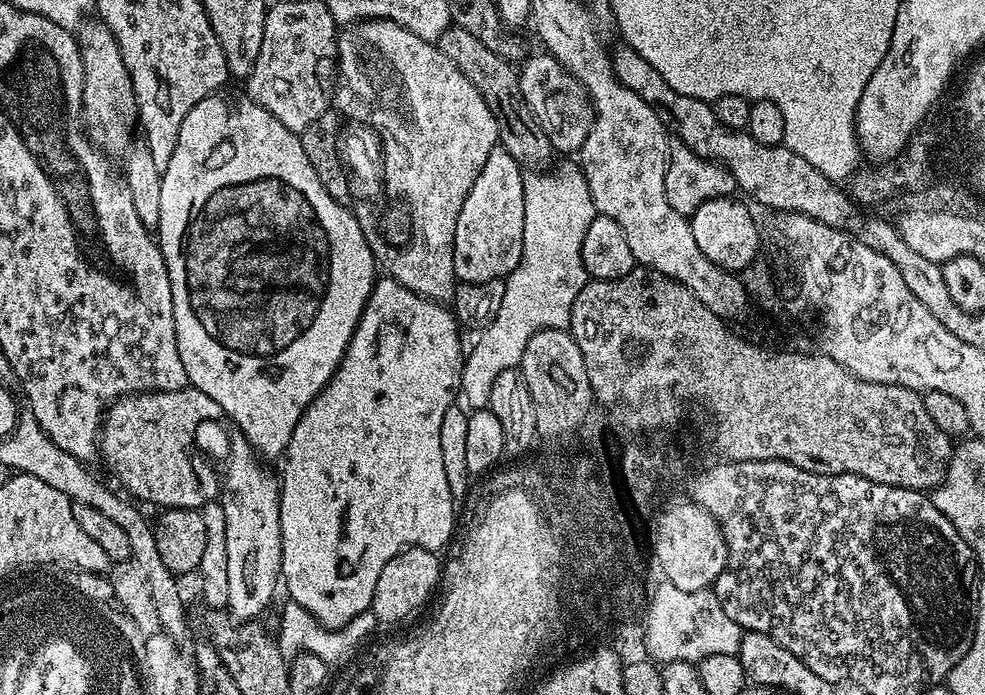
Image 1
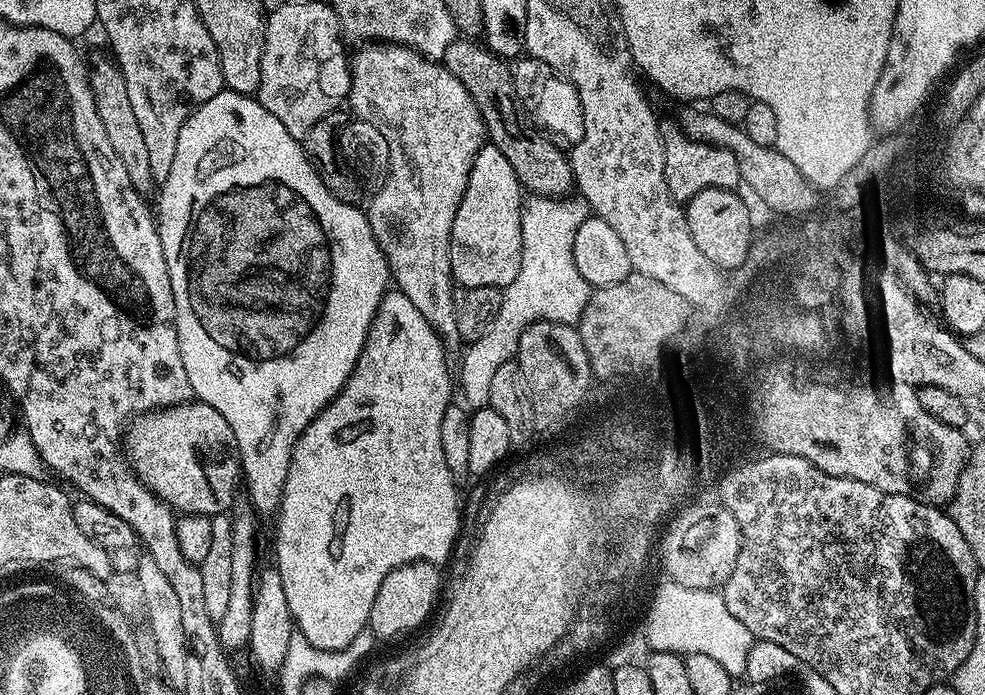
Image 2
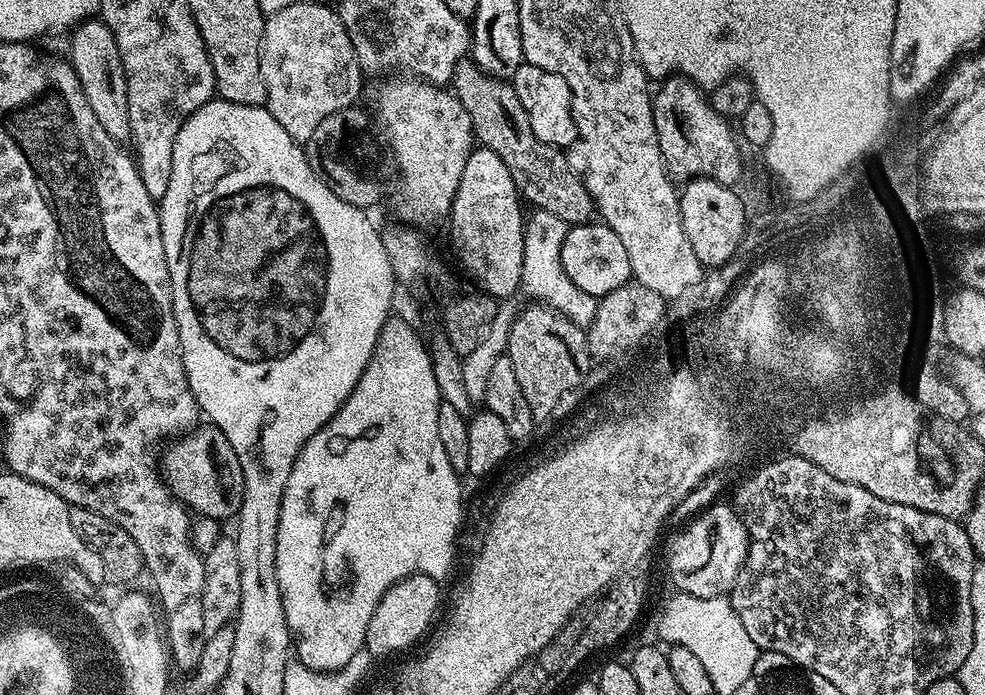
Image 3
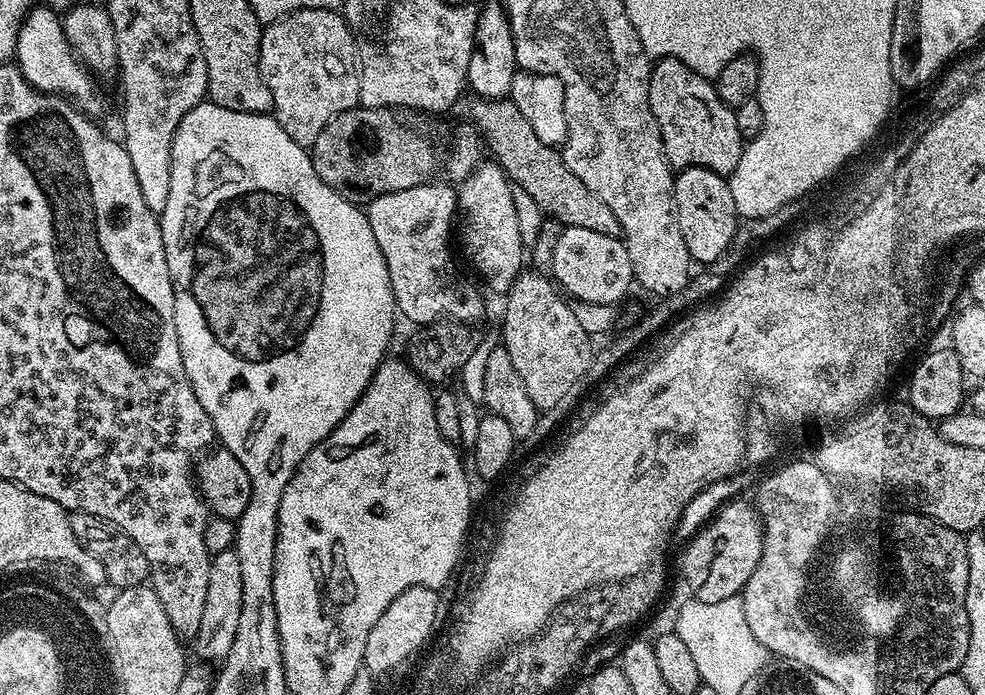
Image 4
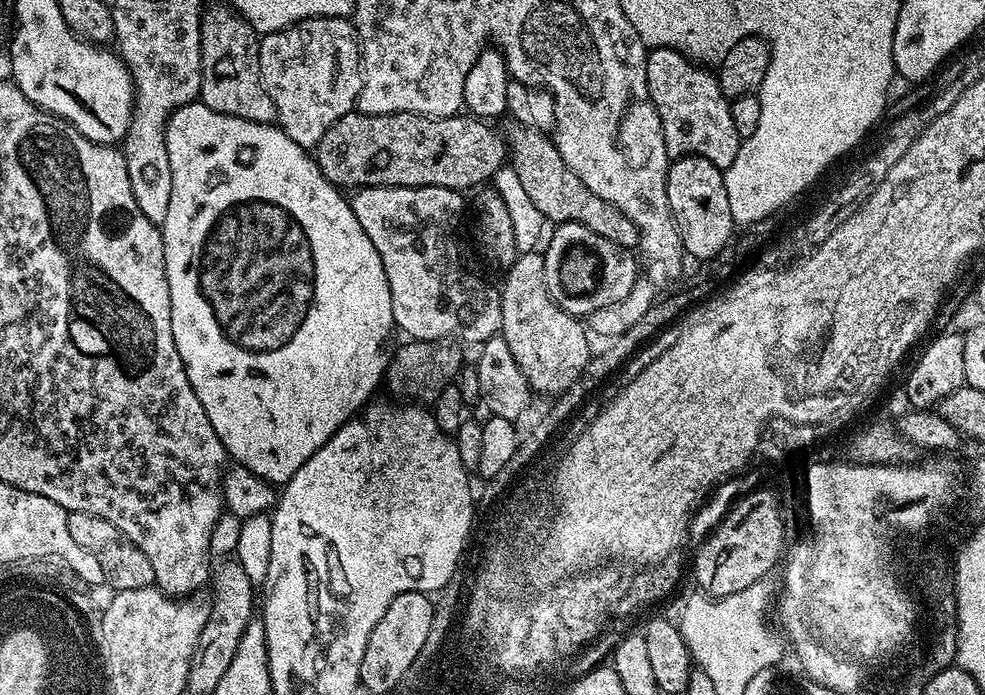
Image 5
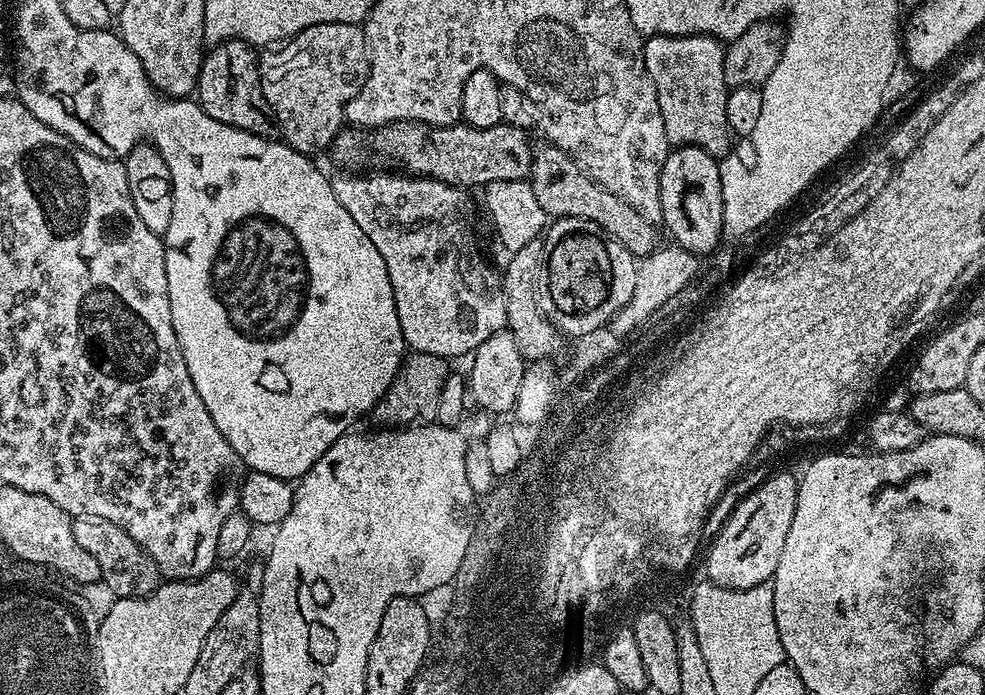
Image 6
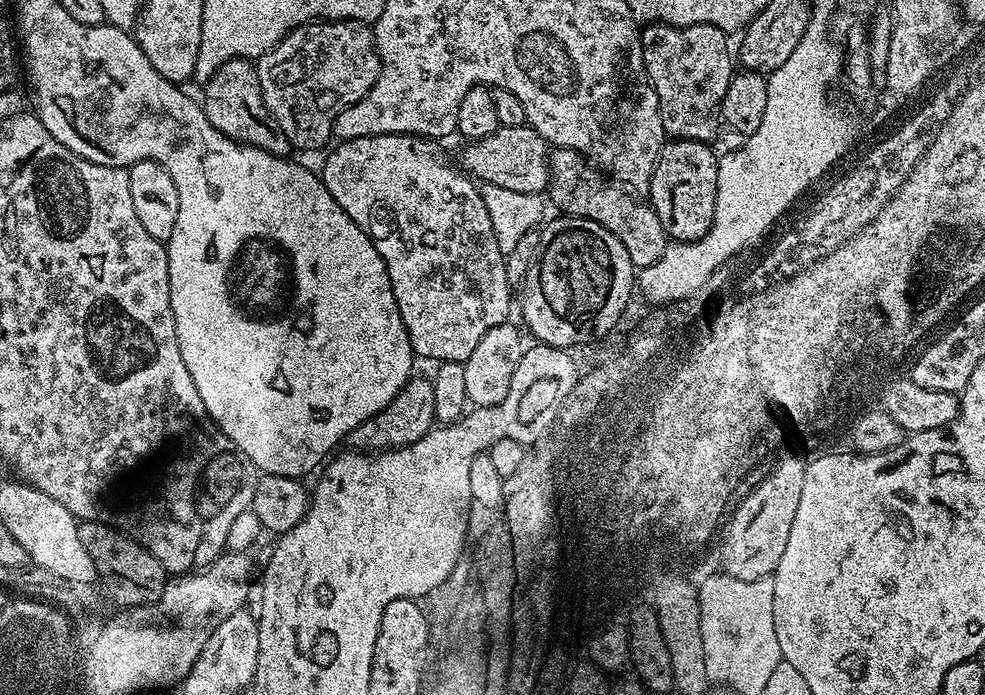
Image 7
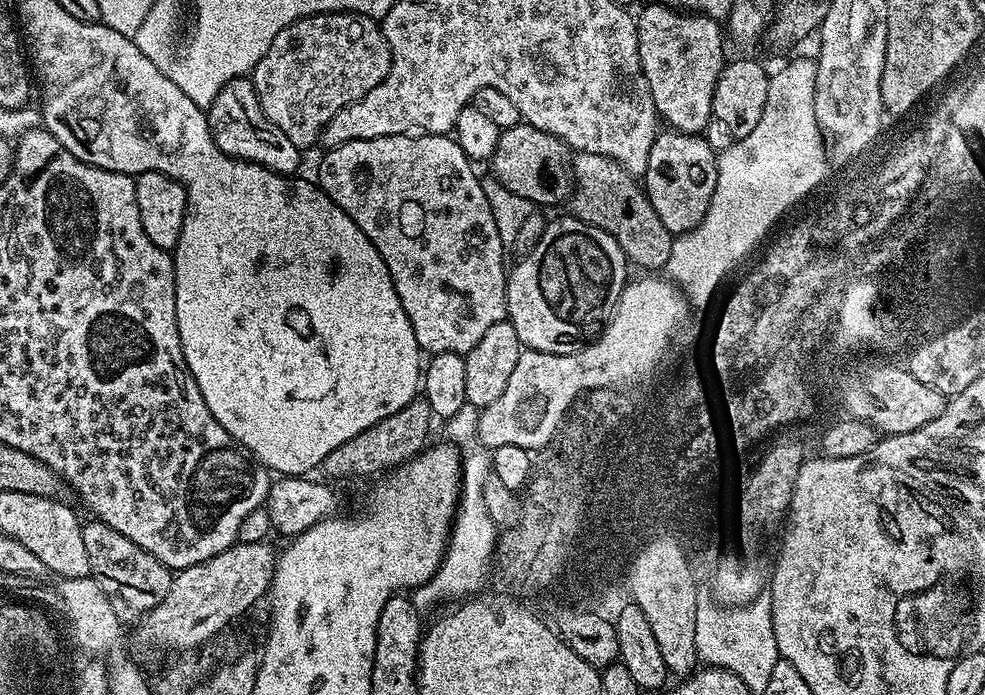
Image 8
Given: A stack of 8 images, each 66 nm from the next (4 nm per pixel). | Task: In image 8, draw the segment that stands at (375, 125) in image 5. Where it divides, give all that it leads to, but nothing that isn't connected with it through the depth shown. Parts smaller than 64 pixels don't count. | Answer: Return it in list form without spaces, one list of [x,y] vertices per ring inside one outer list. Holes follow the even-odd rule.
[[[523,122],[500,133],[496,153],[490,161],[491,175],[506,190],[513,191],[533,206],[556,204],[570,196],[570,149],[554,134]]]

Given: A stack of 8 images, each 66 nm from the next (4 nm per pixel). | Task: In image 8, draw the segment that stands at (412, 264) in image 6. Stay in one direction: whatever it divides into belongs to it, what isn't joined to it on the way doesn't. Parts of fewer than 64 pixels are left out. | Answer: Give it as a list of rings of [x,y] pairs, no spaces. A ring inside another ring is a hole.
[[[409,134],[407,136],[379,136],[369,140],[351,140],[340,144],[336,148],[327,149],[325,156],[320,160],[319,187],[323,188],[326,195],[341,208],[352,221],[361,228],[370,238],[370,242],[382,254],[386,266],[392,275],[394,290],[402,302],[402,310],[410,318],[410,326],[414,326],[414,338],[421,350],[428,354],[437,352],[458,352],[466,354],[482,339],[482,334],[490,330],[490,326],[497,324],[499,320],[505,319],[508,307],[506,306],[506,286],[508,277],[506,275],[506,264],[504,268],[504,253],[506,247],[498,236],[498,229],[494,224],[490,204],[480,185],[481,177],[476,174],[473,161],[468,155],[456,145],[451,135],[429,136],[427,134]]]

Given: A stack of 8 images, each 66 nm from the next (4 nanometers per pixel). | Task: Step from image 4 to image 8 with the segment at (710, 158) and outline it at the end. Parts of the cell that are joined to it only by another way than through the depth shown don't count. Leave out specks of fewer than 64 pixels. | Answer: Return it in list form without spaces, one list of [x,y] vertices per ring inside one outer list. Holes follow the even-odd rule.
[[[667,3],[648,4],[636,16],[636,33],[638,34],[638,54],[642,62],[642,70],[646,82],[650,86],[650,94],[654,98],[657,117],[664,120],[669,129],[677,132],[703,133],[707,124],[713,123],[712,102],[714,88],[724,69],[725,33],[722,31],[721,21],[712,17],[697,14],[679,8],[670,8]]]

